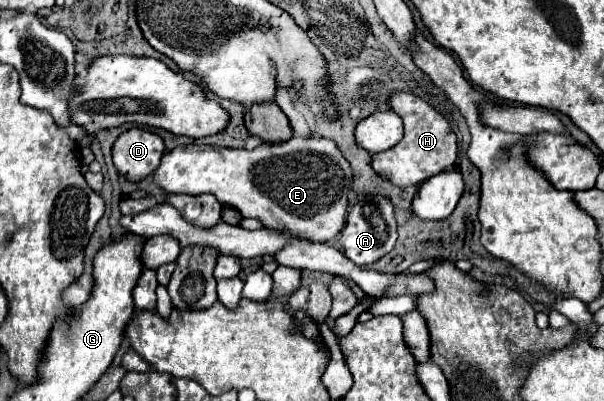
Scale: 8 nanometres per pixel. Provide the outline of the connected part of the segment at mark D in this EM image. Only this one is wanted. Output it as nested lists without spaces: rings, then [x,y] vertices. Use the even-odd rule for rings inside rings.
[[[132,127],[118,135],[112,147],[114,167],[130,181],[140,181],[148,177],[164,155],[164,143],[160,135]]]

